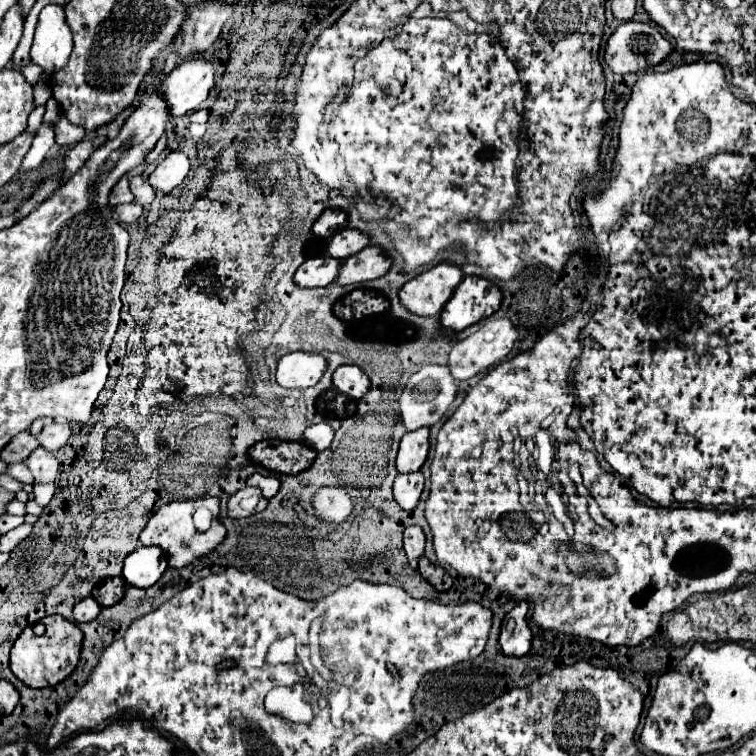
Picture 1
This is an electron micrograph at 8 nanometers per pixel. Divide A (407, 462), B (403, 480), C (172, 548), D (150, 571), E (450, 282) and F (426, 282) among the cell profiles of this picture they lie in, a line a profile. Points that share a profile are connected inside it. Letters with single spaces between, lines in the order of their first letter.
A
B
C
D
E F

